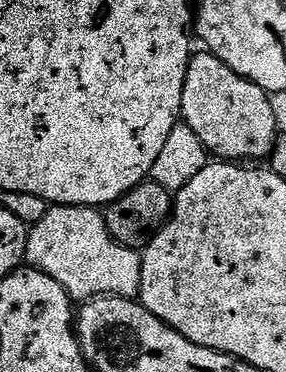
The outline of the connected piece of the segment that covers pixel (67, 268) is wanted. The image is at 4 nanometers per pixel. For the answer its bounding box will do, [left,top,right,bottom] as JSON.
[25,206,143,303]

